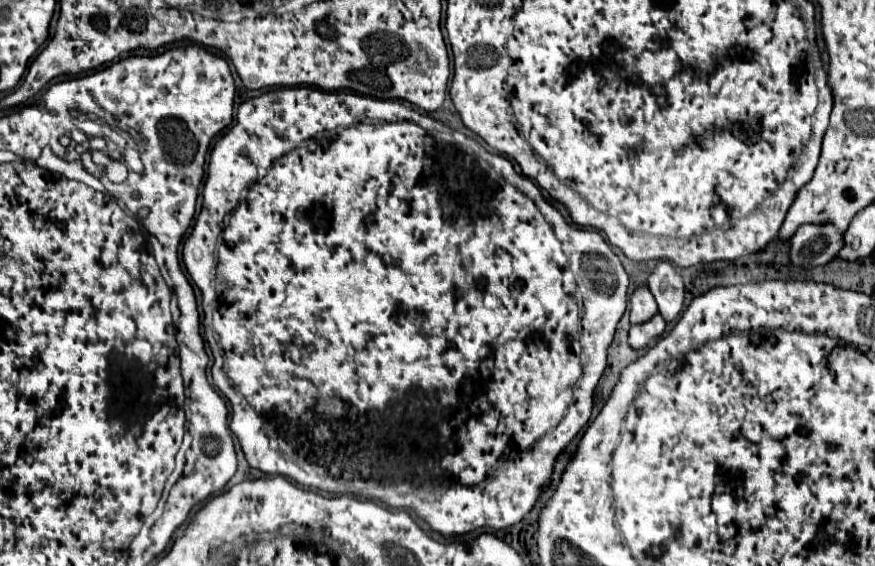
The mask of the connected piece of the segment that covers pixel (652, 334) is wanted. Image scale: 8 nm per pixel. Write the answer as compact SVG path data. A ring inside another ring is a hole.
M656 312L650 320L646 320L642 324L634 324L630 328L630 338L628 340L630 340L632 348L644 348L652 340L656 340L664 332L664 328L666 328L666 322L664 322L662 314Z

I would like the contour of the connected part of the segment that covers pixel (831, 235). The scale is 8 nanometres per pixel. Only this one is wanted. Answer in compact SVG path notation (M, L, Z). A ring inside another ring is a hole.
M802 224L792 236L790 260L798 266L822 266L844 246L844 232L834 224Z

